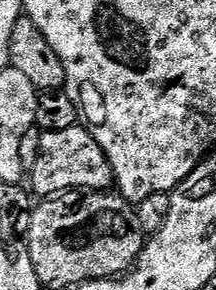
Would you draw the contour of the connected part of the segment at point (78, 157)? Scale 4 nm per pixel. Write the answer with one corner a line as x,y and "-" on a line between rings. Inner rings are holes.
83,124
61,128
61,132
42,131
37,164
29,172
29,182
30,178
32,192
43,200
69,190
107,190
113,182
111,165
105,152
101,152
101,144
93,140

